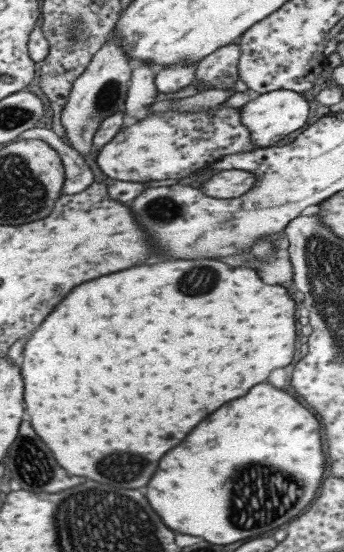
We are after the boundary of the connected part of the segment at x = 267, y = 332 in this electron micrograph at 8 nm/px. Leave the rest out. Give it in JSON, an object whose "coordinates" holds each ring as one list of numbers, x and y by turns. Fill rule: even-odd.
{"coordinates":[[169,260,159,264,143,264,79,284,55,306,55,310,49,316,45,316,23,347,24,358,21,359,19,368,23,381,23,404,29,416,29,424,35,430,35,434,45,442,45,446,51,450,57,464,69,474,85,476,89,480,111,484,115,488,145,486,157,466,157,460,169,448,179,444,183,440,181,436,185,436,193,426,197,426,201,418,211,414,221,404,243,396,251,386,265,382,271,370,287,366,291,362,295,350,293,306,295,304,287,296,285,288,263,284,257,278,255,270,227,266,217,260]]}

